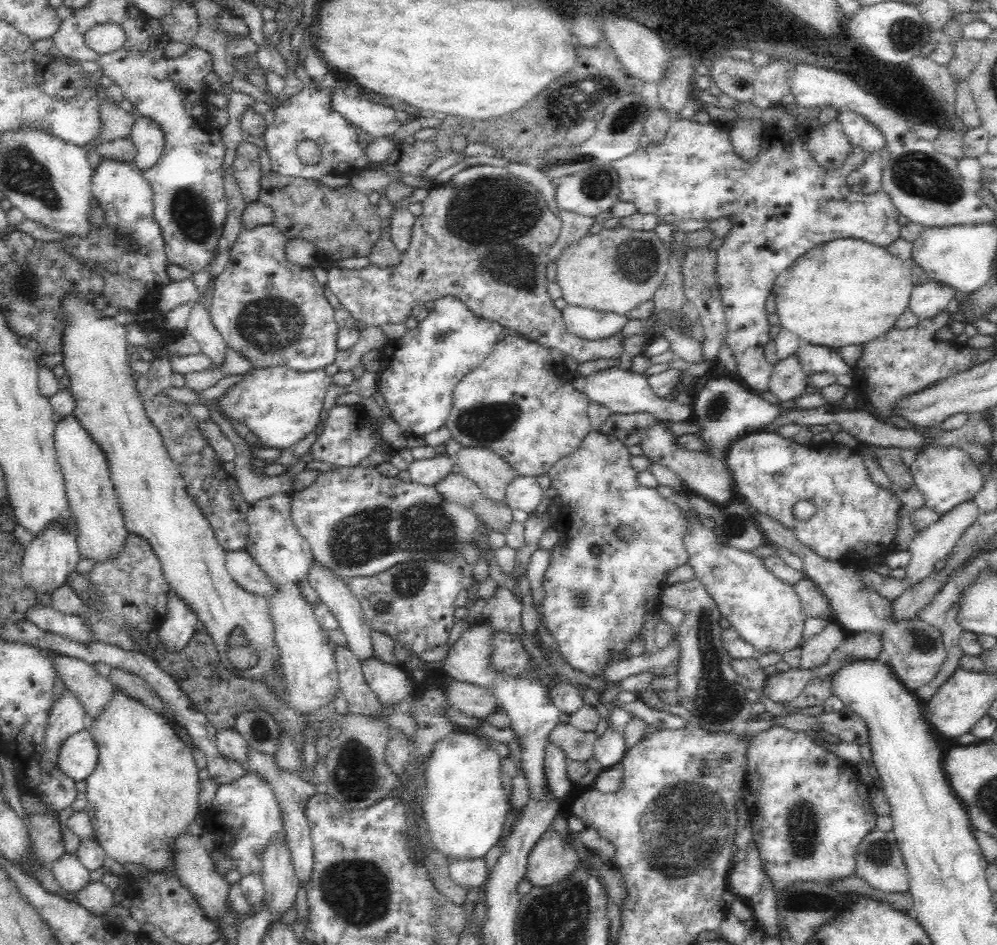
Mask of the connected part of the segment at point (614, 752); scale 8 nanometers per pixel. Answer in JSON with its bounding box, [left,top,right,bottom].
[594,712,632,769]

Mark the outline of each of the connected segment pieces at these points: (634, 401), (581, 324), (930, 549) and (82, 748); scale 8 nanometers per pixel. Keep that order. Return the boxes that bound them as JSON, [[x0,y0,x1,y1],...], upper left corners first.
[[583,368,692,422],[561,305,629,341],[905,500,981,588],[57,728,98,782]]

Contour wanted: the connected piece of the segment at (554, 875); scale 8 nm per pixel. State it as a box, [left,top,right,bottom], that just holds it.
[525,828,580,887]

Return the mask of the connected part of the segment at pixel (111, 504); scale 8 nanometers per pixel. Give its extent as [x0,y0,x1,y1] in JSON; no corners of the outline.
[54,414,130,563]

